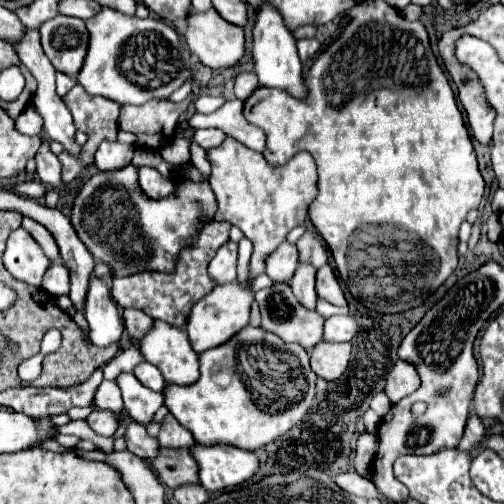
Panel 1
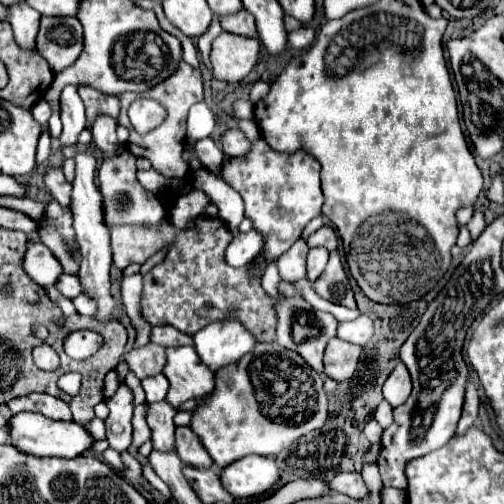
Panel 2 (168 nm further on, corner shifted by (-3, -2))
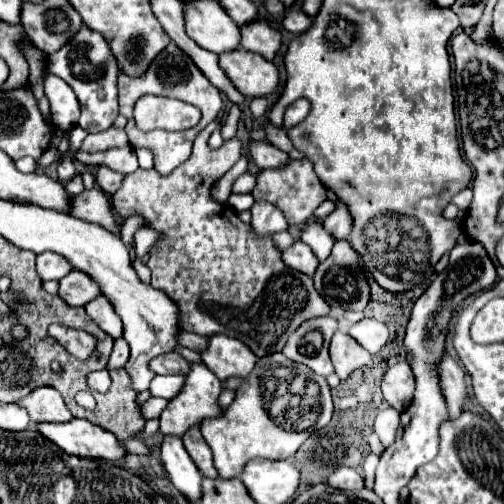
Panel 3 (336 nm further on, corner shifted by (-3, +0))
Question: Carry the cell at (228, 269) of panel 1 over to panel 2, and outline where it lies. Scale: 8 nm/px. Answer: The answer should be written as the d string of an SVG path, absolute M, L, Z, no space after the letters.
M250 230L246 234L236 234L234 240L228 244L228 250L224 252L224 260L232 268L246 266L260 250L262 250L262 236L256 230Z

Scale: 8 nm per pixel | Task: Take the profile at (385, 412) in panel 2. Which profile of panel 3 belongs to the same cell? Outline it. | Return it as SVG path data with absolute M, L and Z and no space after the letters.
M386 408L386 410L378 412L376 422L374 422L374 432L380 436L380 440L386 448L394 442L398 426L400 426L400 414L394 408Z

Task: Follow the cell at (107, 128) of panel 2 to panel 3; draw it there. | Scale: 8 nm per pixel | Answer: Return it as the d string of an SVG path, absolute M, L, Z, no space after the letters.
M82 26L80 32L76 32L68 44L64 44L64 48L48 56L48 70L64 78L74 88L82 106L82 116L78 122L80 128L86 132L102 132L114 124L114 118L118 116L118 64L104 36Z

